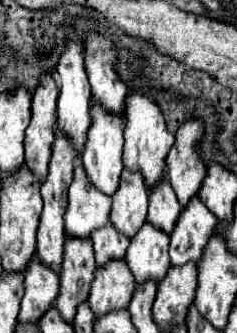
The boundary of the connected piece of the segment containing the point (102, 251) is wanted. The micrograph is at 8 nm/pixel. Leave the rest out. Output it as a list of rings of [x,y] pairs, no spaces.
[[[105,223],[103,229],[97,229],[91,235],[91,239],[93,239],[93,247],[95,247],[97,265],[105,265],[111,259],[123,259],[127,247],[129,247],[129,239],[123,237],[123,233],[119,233],[109,223]]]

